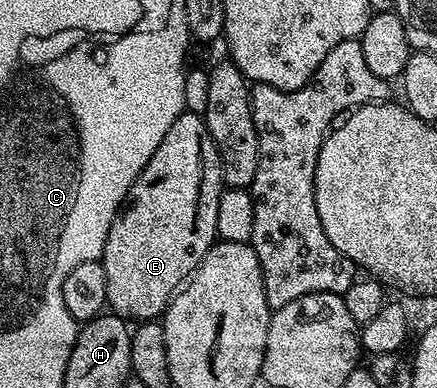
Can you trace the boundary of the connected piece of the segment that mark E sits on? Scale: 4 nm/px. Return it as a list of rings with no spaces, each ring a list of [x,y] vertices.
[[[183,113],[180,117],[176,117],[176,121],[172,121],[172,129],[168,129],[168,133],[164,133],[164,141],[160,141],[160,149],[156,149],[156,153],[152,153],[152,161],[148,161],[148,165],[144,165],[144,169],[130,186],[130,194],[126,196],[122,210],[118,212],[108,229],[108,241],[104,245],[104,253],[100,262],[108,277],[106,302],[113,314],[120,315],[127,321],[154,321],[165,312],[171,299],[178,294],[186,280],[194,274],[194,270],[202,263],[202,258],[210,253],[211,247],[216,242],[216,205],[223,190],[222,162],[218,159],[218,150],[206,128],[205,118],[198,113]]]

